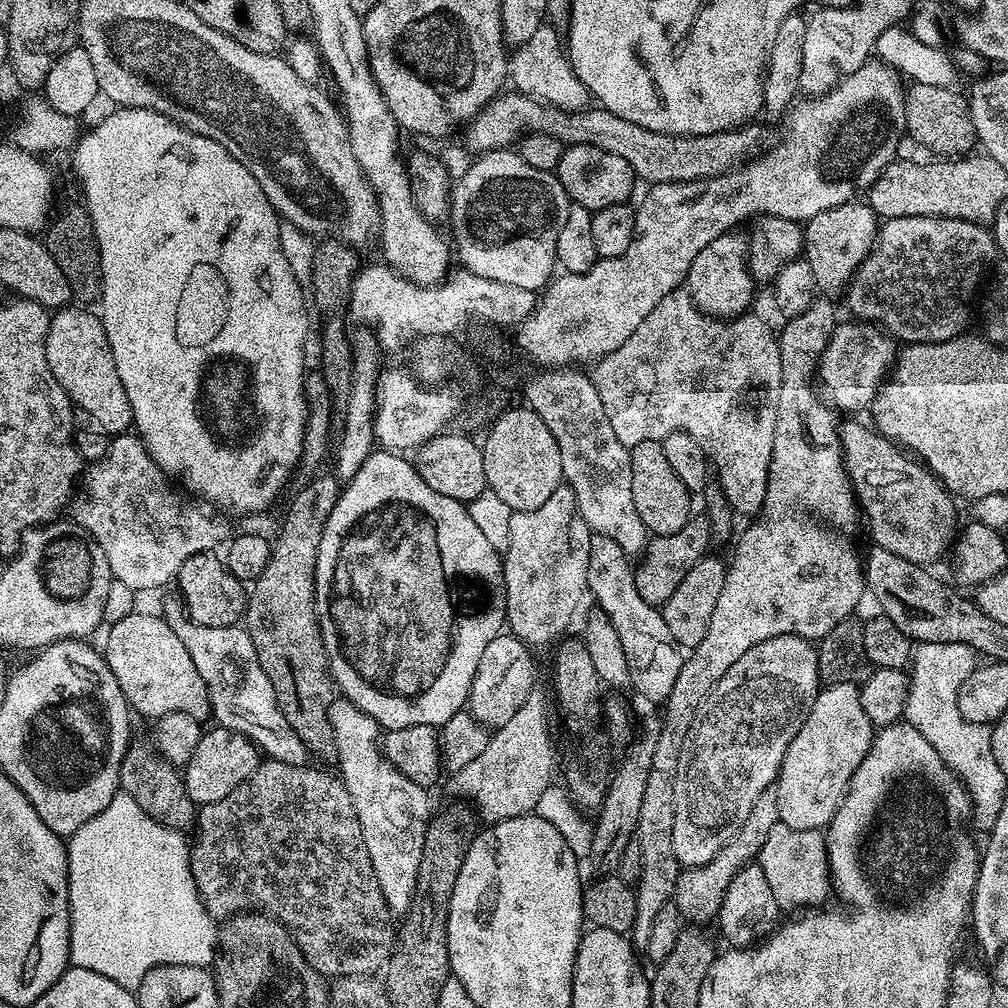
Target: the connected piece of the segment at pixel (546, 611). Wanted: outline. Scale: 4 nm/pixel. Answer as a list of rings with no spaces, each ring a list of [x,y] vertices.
[[[562,486],[533,512],[513,512],[510,546],[502,554],[506,590],[506,628],[523,644],[559,641],[588,592],[587,567],[593,532],[588,529],[571,488]]]

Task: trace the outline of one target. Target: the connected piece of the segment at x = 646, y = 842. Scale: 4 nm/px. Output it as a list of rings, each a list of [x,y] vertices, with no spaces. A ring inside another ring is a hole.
[[[822,298],[813,299],[812,304],[806,310],[802,310],[796,316],[785,319],[784,329],[779,329],[778,339],[780,342],[780,357],[782,358],[782,382],[780,383],[780,393],[776,399],[776,425],[774,426],[774,446],[772,447],[772,457],[770,458],[770,470],[768,471],[768,485],[766,486],[766,498],[764,504],[760,507],[760,511],[755,513],[752,525],[745,530],[740,536],[740,541],[736,544],[736,549],[732,552],[732,564],[727,565],[728,573],[726,574],[726,582],[722,586],[722,594],[718,597],[718,606],[714,606],[714,615],[710,617],[710,630],[706,630],[706,635],[702,637],[702,642],[698,642],[698,646],[691,649],[690,654],[683,657],[683,664],[678,671],[678,678],[675,679],[674,686],[671,687],[668,699],[662,704],[662,731],[658,734],[658,742],[654,749],[654,759],[650,765],[650,775],[646,781],[646,791],[642,798],[642,807],[638,814],[638,826],[636,827],[635,844],[640,847],[642,854],[642,870],[640,871],[640,879],[636,881],[634,887],[636,889],[636,913],[634,914],[634,926],[630,933],[630,940],[637,949],[647,949],[650,942],[650,929],[654,922],[654,917],[657,916],[658,910],[662,910],[662,906],[673,903],[673,896],[675,894],[675,886],[682,871],[678,858],[674,854],[674,782],[678,778],[678,758],[682,758],[682,742],[686,742],[686,734],[690,734],[690,722],[694,718],[694,714],[698,710],[698,706],[708,695],[710,690],[722,678],[722,674],[726,674],[726,670],[730,670],[730,666],[734,666],[734,662],[738,662],[738,658],[742,658],[742,654],[746,654],[746,650],[750,650],[754,646],[758,646],[758,642],[766,642],[766,638],[774,638],[775,636],[801,636],[813,642],[819,642],[824,636],[828,635],[830,630],[838,622],[843,619],[851,617],[856,611],[855,608],[860,604],[860,595],[865,595],[866,585],[864,583],[864,569],[862,567],[861,557],[855,556],[852,553],[852,548],[840,536],[835,536],[832,532],[823,532],[820,529],[820,524],[829,524],[832,528],[848,528],[852,523],[858,520],[858,505],[857,498],[852,489],[851,478],[847,474],[844,467],[843,450],[840,447],[840,429],[838,421],[836,422],[837,413],[818,395],[817,389],[814,387],[814,373],[817,371],[820,363],[820,355],[826,350],[826,346],[830,342],[832,332],[836,329],[838,317],[836,312],[832,309],[831,299]]]

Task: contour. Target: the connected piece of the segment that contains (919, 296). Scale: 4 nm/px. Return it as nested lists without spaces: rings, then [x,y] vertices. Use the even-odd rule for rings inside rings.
[[[933,216],[884,220],[879,225],[875,247],[847,284],[848,308],[857,321],[877,325],[904,344],[946,342],[969,331],[976,291],[997,260],[996,237],[983,224]]]

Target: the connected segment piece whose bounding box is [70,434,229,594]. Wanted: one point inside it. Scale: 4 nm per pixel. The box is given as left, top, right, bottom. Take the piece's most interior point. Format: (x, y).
(146, 529)

